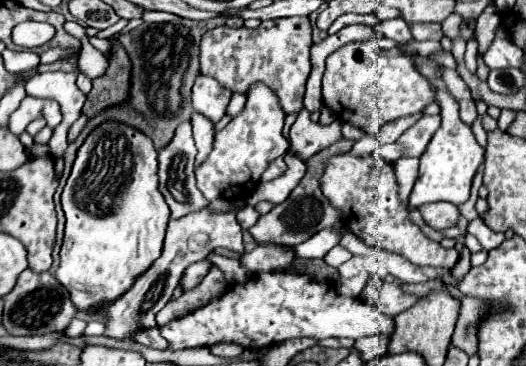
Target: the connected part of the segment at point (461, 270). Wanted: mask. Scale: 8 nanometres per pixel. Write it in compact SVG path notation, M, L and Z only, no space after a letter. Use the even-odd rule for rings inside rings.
M460 254L458 263L451 269L455 279L463 278L471 269L471 254Z

